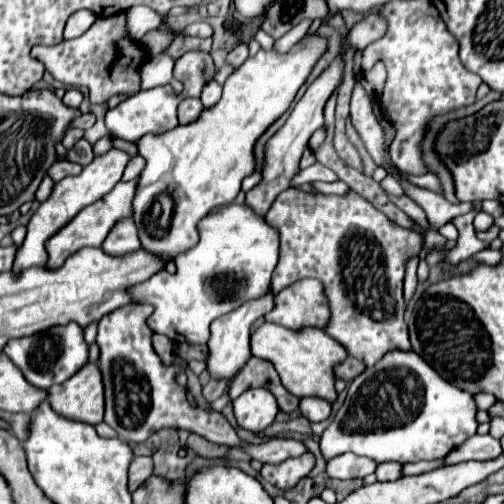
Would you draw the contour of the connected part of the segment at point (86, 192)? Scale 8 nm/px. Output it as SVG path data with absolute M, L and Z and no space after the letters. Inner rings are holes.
M110 149L106 155L94 157L94 161L90 165L86 165L80 175L64 177L60 183L56 183L52 195L38 207L38 211L30 217L30 221L26 225L26 239L24 239L24 243L16 251L12 273L20 275L28 267L36 267L36 265L48 263L46 241L52 235L56 235L66 223L70 223L76 217L78 211L82 211L84 207L92 205L94 201L102 199L106 193L110 193L114 189L114 185L122 179L122 173L124 173L124 167L126 167L128 161L130 161L130 157L124 151Z

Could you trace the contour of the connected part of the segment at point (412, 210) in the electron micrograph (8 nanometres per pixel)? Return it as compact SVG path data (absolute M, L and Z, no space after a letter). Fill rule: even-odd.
M389 194L388 198L392 203L398 206L402 211L404 211L407 215L410 215L424 231L428 231L430 229L430 221L428 221L428 217L426 217L426 213L424 213L424 209L420 209L420 205L416 205L410 197L403 195L399 198L391 196Z

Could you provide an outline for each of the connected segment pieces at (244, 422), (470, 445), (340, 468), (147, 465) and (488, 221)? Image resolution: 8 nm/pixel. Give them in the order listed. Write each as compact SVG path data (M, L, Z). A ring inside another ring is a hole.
M262 387L244 391L238 399L232 401L232 407L238 425L256 433L262 433L278 413L276 397Z
M474 435L446 455L446 465L454 465L460 461L472 461L472 459L488 461L488 459L496 459L500 453L502 453L502 447L498 439L494 439L492 435Z
M344 453L344 455L338 455L332 461L328 461L326 473L332 479L356 479L356 477L366 477L366 475L374 473L376 465L378 463L368 459L368 457L358 457L354 453Z
M134 457L132 465L130 465L130 471L128 471L128 481L130 481L130 489L136 491L154 471L154 463L152 463L152 457Z
M478 213L473 221L473 225L476 231L486 231L494 223L494 219L487 213Z

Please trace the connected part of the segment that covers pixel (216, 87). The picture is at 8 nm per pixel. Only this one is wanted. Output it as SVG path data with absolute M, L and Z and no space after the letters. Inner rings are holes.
M212 79L212 81L204 87L200 99L202 99L202 105L204 105L206 109L210 109L212 105L216 105L216 103L220 101L220 97L222 97L222 85Z

